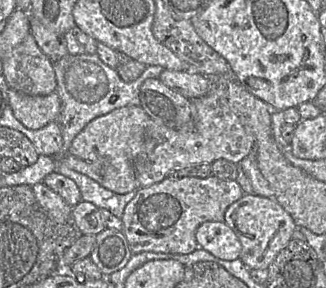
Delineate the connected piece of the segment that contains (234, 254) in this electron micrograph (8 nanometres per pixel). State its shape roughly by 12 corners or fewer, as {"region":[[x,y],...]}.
{"region":[[204,222],[196,230],[200,248],[226,261],[242,251],[225,222]]}

